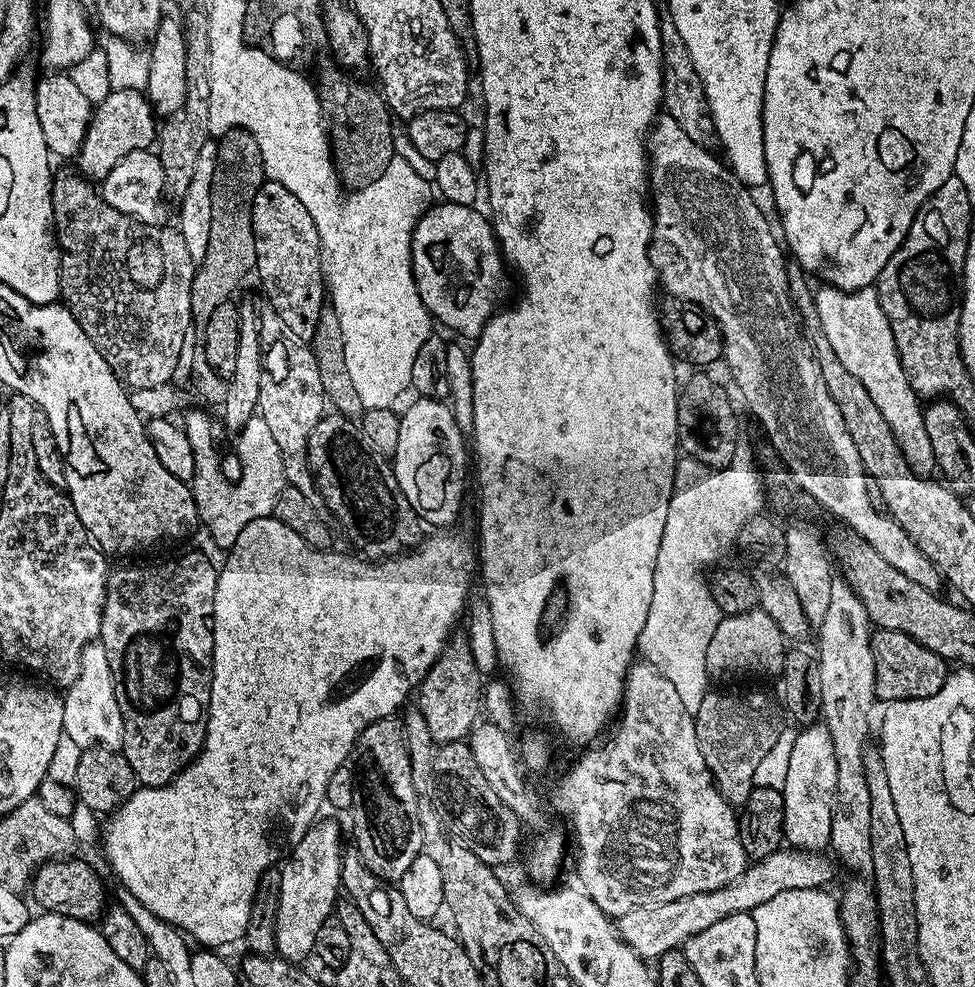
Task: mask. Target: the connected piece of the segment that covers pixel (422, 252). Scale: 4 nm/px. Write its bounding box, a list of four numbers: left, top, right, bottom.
[410,202,506,337]

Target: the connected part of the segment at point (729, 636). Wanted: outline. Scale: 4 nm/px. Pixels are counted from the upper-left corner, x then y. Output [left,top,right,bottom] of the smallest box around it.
[706,610,786,681]

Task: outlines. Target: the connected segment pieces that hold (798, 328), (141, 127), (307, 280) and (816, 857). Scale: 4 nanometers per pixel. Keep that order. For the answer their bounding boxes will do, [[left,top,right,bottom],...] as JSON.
[[646,114,942,589],[78,90,158,182],[252,179,326,342],[615,846,837,962]]

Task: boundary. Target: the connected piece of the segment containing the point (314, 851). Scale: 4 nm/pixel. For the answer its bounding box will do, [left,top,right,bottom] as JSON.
[275,817,344,963]

